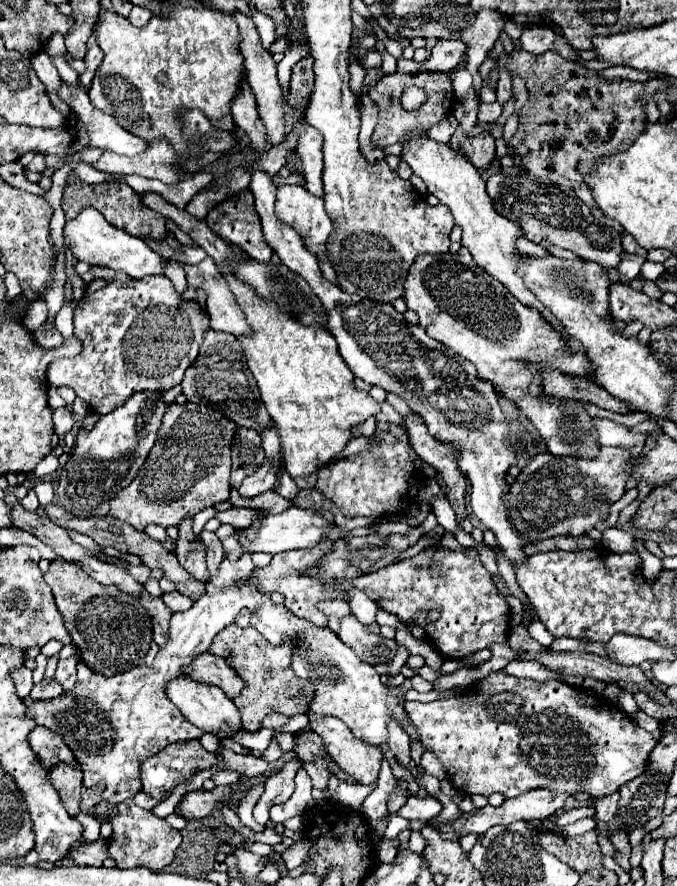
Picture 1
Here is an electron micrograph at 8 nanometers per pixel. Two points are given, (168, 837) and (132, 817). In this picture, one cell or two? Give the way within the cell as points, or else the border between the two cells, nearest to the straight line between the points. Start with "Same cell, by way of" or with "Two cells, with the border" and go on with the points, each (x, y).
Same cell, by way of (149, 831)

